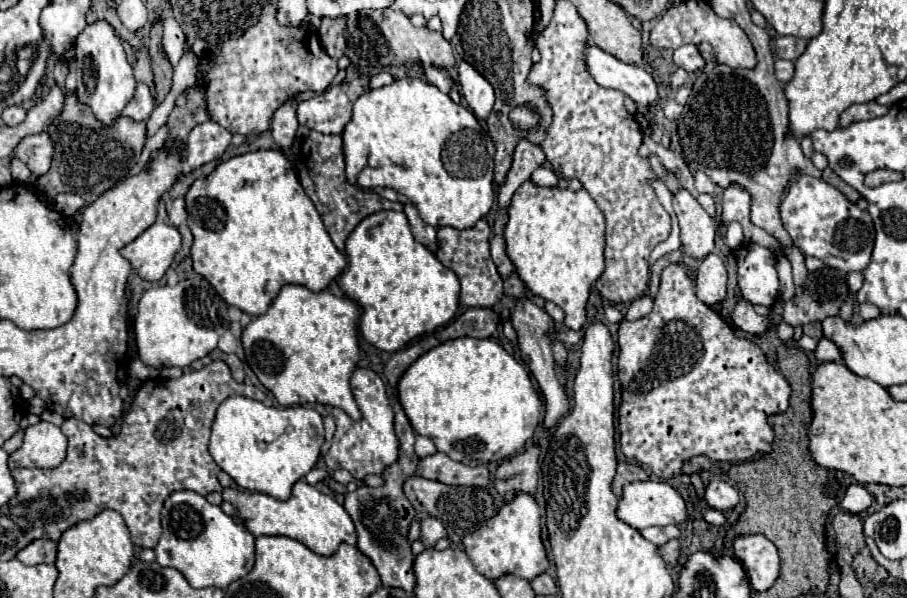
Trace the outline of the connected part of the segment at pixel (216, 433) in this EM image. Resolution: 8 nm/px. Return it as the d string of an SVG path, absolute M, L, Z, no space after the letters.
M230 396L216 412L210 454L240 488L262 492L276 500L288 500L294 482L316 466L322 444L324 426L316 410L304 406L274 408L244 396Z

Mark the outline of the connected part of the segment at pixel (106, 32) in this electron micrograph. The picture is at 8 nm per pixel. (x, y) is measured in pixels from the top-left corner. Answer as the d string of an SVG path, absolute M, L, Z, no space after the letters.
M96 20L94 24L86 24L80 36L76 36L74 50L78 62L76 78L80 100L92 108L98 120L102 120L104 124L112 124L114 118L122 112L122 108L132 100L136 90L136 80L132 74L132 66L126 60L122 38L116 34L110 22Z

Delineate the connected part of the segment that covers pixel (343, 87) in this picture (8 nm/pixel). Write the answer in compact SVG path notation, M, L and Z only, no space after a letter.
M360 76L352 82L342 82L328 88L310 100L304 100L296 108L298 122L310 130L322 134L342 134L346 122L352 116L354 100L366 92L368 76Z

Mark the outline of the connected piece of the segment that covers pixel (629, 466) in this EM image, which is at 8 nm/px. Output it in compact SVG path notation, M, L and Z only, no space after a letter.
M622 462L618 464L616 476L612 480L612 492L618 496L622 492L622 486L628 482L636 482L636 480L648 480L648 474L642 470L642 466L632 464L632 462Z

